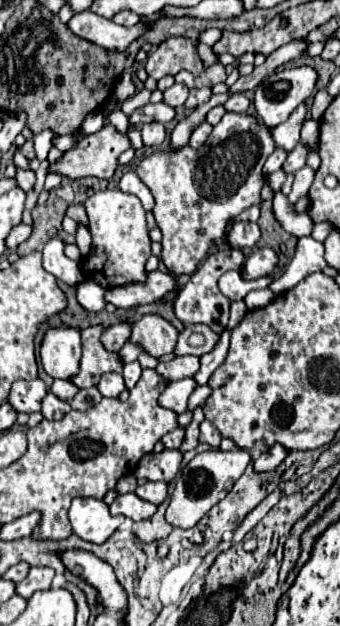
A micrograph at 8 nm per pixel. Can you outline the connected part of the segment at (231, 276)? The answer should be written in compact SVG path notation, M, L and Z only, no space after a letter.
M228 271L220 277L220 291L230 299L230 301L240 301L244 299L252 289L266 289L268 283L272 281L272 277L260 277L254 281L242 281L238 271Z

